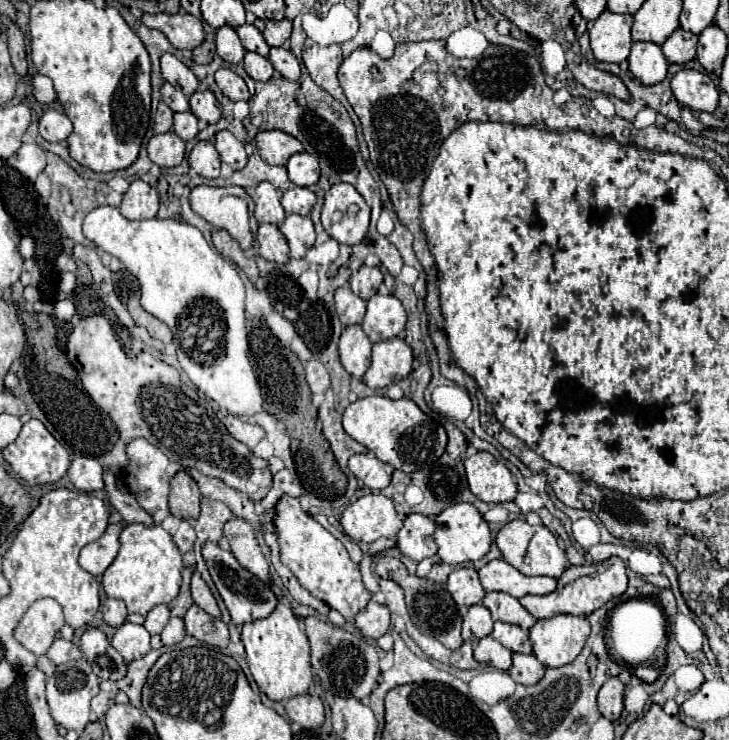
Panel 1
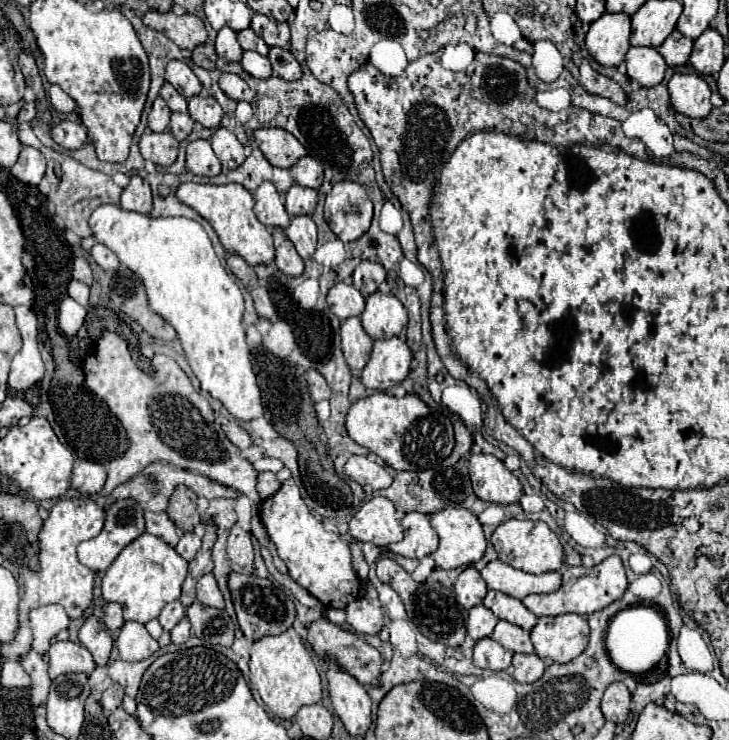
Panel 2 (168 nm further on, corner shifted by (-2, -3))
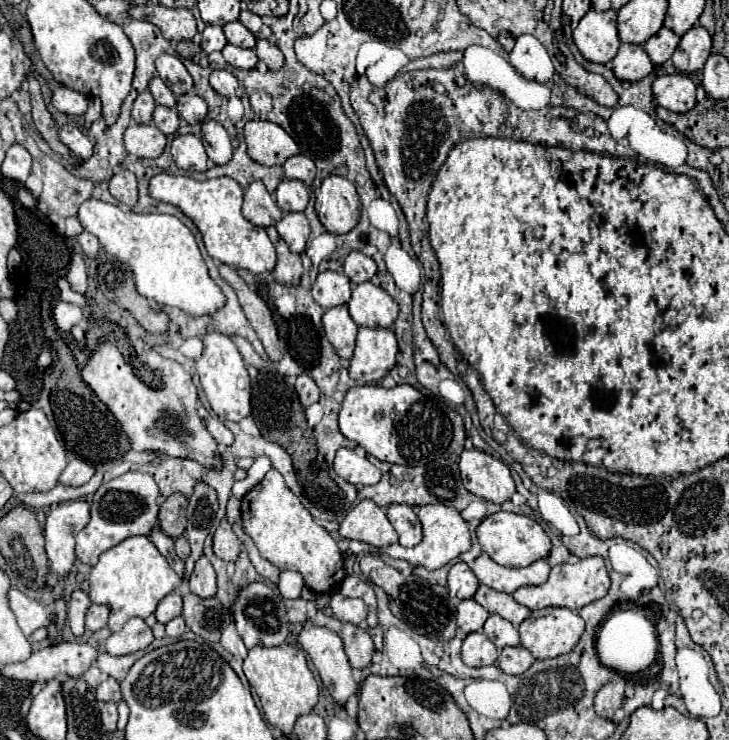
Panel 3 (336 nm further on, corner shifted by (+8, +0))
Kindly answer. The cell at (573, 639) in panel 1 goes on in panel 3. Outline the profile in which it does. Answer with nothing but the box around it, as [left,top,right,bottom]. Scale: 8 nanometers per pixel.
[520,608,584,658]

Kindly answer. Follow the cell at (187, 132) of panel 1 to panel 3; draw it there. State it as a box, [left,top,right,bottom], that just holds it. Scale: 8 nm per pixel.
[152,106,178,134]

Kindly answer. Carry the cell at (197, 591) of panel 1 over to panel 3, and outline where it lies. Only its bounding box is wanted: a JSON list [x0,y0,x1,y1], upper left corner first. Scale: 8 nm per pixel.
[190,556,216,598]

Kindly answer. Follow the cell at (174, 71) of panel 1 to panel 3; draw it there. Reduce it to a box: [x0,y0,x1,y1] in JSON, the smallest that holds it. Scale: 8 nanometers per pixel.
[156,54,192,94]

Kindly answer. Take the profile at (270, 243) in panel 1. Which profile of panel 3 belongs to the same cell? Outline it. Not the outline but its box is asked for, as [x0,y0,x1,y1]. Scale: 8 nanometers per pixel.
[266,226,302,286]

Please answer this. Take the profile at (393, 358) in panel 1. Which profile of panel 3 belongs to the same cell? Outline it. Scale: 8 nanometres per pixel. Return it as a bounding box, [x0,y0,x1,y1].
[350,328,398,384]

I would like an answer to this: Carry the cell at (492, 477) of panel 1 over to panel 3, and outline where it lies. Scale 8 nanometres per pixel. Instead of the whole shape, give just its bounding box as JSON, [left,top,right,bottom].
[460,448,516,504]

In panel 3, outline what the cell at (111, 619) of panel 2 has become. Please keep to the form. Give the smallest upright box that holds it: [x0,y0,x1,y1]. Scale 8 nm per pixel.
[86,604,108,630]

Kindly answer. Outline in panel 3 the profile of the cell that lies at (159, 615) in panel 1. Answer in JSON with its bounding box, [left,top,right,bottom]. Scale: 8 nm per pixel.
[154,592,182,624]

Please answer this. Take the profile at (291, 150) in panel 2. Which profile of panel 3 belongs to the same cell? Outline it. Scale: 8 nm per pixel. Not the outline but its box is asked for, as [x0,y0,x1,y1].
[244,120,298,166]

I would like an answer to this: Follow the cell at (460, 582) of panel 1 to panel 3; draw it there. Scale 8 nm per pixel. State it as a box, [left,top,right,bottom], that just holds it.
[448,562,480,600]

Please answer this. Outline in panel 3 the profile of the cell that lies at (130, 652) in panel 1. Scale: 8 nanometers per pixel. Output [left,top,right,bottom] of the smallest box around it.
[106,618,152,656]

